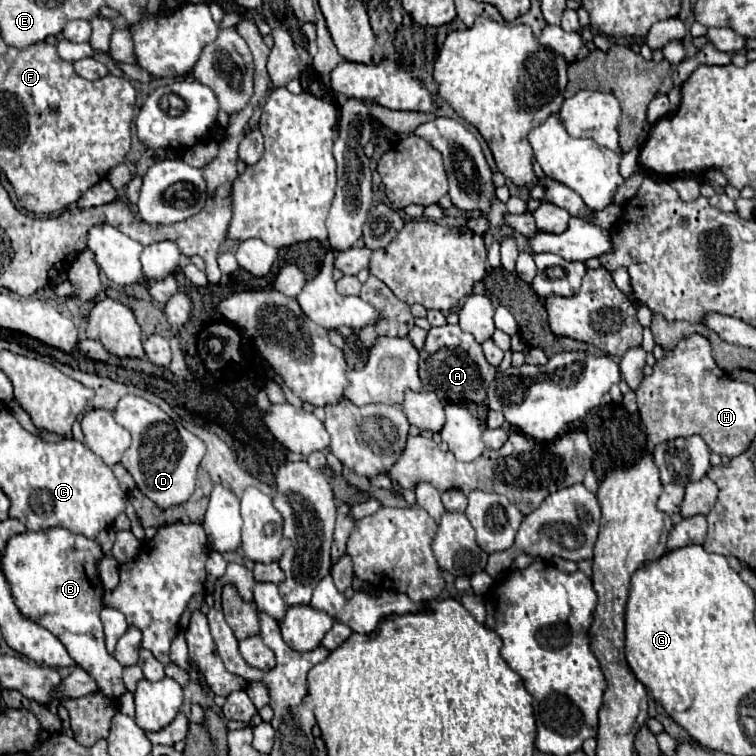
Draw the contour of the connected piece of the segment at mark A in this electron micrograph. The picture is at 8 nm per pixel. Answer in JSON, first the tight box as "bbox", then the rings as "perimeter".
{"bbox":[420,324,496,402],"perimeter":[[[456,324],[432,328],[426,338],[426,346],[420,352],[420,380],[424,390],[434,392],[442,402],[476,402],[486,400],[486,388],[496,378],[496,368],[484,358],[482,346],[472,334],[460,330]]]}

